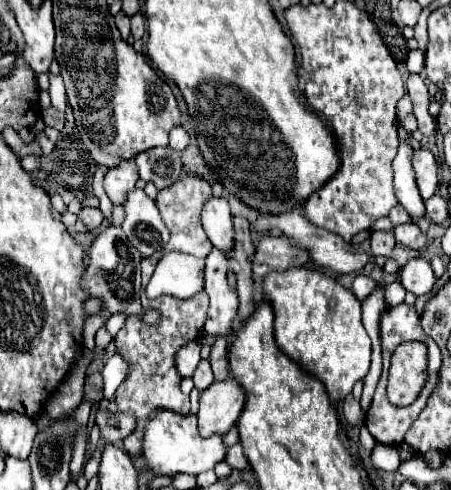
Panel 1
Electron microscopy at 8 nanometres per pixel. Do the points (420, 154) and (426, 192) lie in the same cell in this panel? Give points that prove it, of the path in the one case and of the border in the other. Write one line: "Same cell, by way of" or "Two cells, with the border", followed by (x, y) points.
Same cell, by way of (425, 173)

